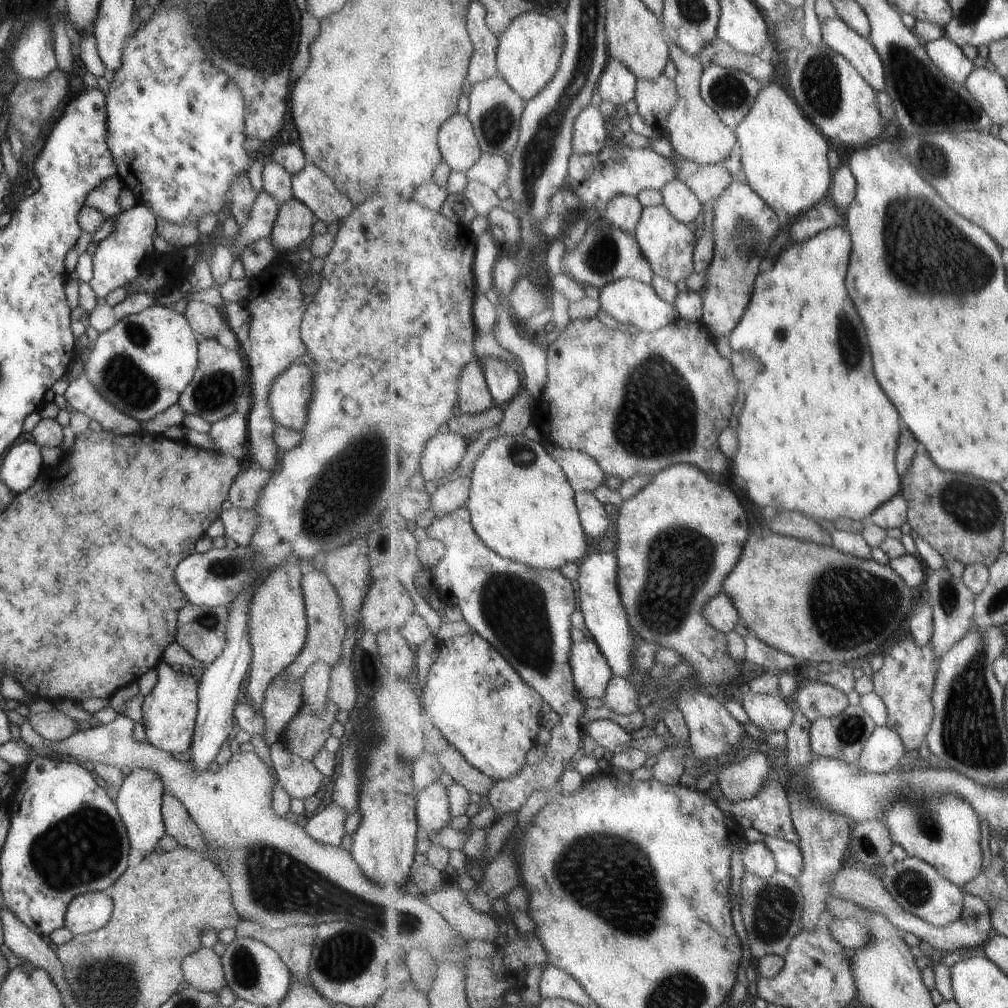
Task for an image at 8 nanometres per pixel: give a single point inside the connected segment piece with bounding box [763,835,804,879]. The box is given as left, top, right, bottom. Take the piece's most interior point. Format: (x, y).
(789, 858)

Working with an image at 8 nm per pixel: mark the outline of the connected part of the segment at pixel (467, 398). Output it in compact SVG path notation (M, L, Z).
M473 360L460 377L458 405L462 413L477 414L494 409L497 405L486 382L481 361Z

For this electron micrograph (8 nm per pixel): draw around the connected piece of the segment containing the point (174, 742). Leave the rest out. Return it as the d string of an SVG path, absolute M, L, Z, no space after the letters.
M162 659L155 666L155 670L157 671L157 683L151 692L143 697L141 706L142 726L146 741L169 754L187 751L193 740L193 732L195 732L197 682L191 678L190 674L172 670Z

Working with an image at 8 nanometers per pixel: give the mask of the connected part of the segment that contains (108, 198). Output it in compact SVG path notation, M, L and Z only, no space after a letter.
M109 176L105 180L101 180L87 196L85 196L85 204L87 207L101 212L105 219L111 219L113 216L123 212L123 208L119 206L118 192L122 186L121 180L115 176Z

